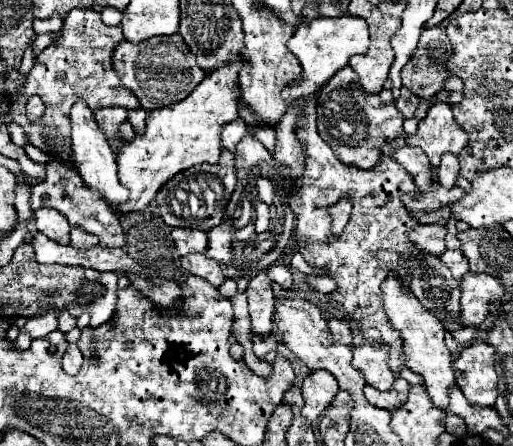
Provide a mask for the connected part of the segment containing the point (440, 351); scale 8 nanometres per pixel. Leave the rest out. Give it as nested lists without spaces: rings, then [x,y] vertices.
[[[389,272],[387,280],[383,282],[383,302],[385,302],[385,312],[393,328],[397,328],[403,336],[403,350],[405,350],[405,364],[423,376],[423,384],[435,404],[435,408],[445,410],[449,406],[449,392],[453,386],[457,386],[459,372],[453,368],[453,358],[449,348],[445,346],[445,328],[443,324],[433,318],[421,302],[411,294],[401,290],[401,282],[395,272]]]

